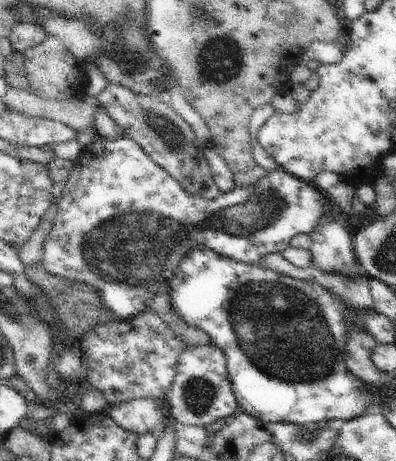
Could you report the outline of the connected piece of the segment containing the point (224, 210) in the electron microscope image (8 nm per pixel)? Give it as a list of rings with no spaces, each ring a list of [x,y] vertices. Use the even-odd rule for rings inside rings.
[[[97,137],[85,145],[73,163],[52,230],[43,246],[42,262],[52,276],[92,286],[100,294],[104,307],[120,321],[138,316],[154,296],[168,294],[180,260],[198,246],[210,248],[220,256],[258,265],[267,254],[283,253],[296,234],[314,232],[324,216],[338,218],[340,214],[339,208],[316,185],[282,170],[271,171],[252,186],[235,186],[214,200],[190,196],[129,137],[113,141]]]

